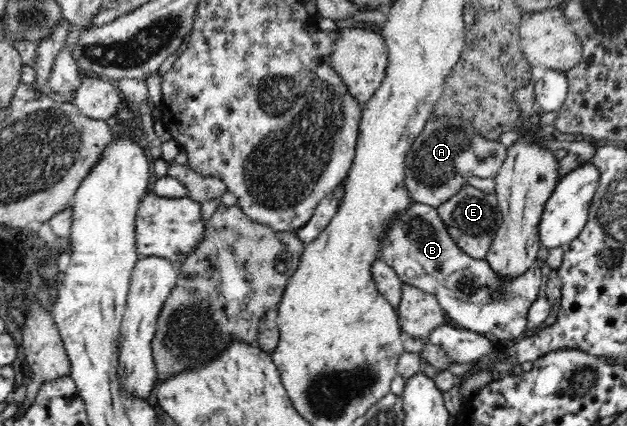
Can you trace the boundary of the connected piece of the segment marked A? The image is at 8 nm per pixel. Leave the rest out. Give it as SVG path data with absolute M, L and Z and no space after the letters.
M432 115L426 121L420 135L416 137L404 161L404 190L408 192L411 201L439 208L466 187L470 177L495 179L504 159L506 159L506 147L499 140L486 139L478 133L469 119L466 120L459 115Z

